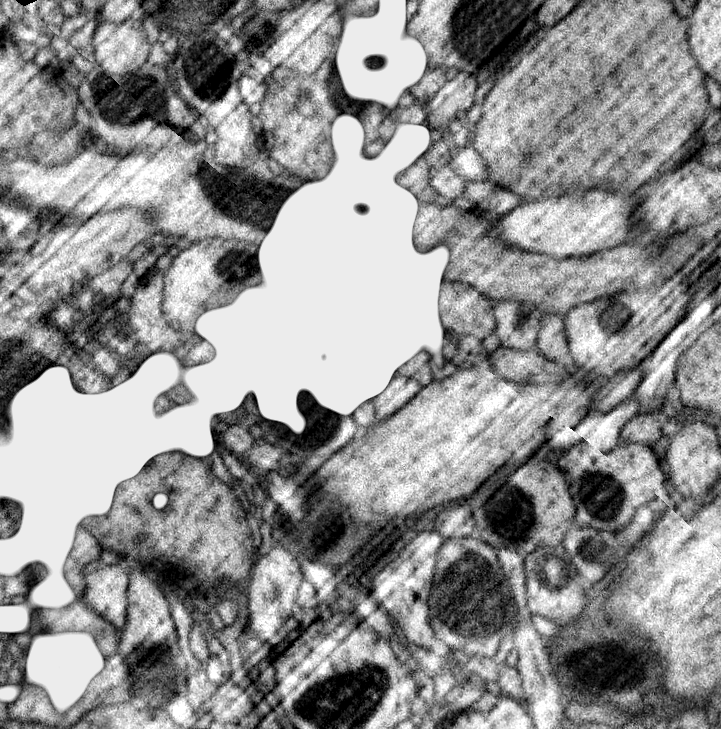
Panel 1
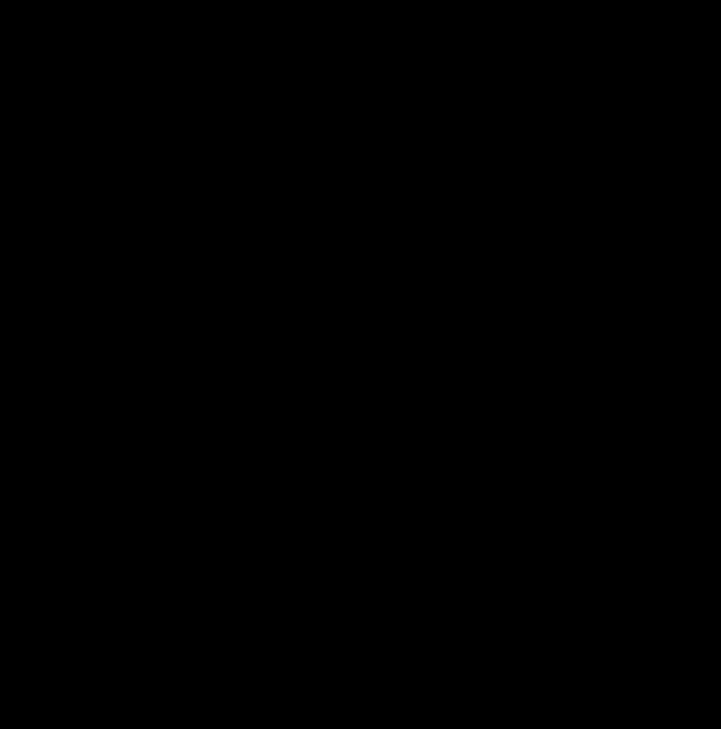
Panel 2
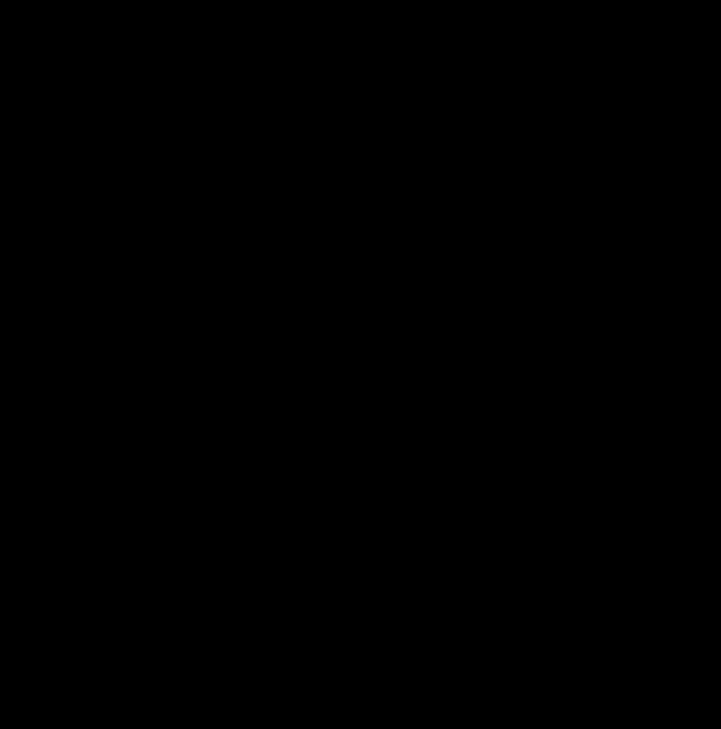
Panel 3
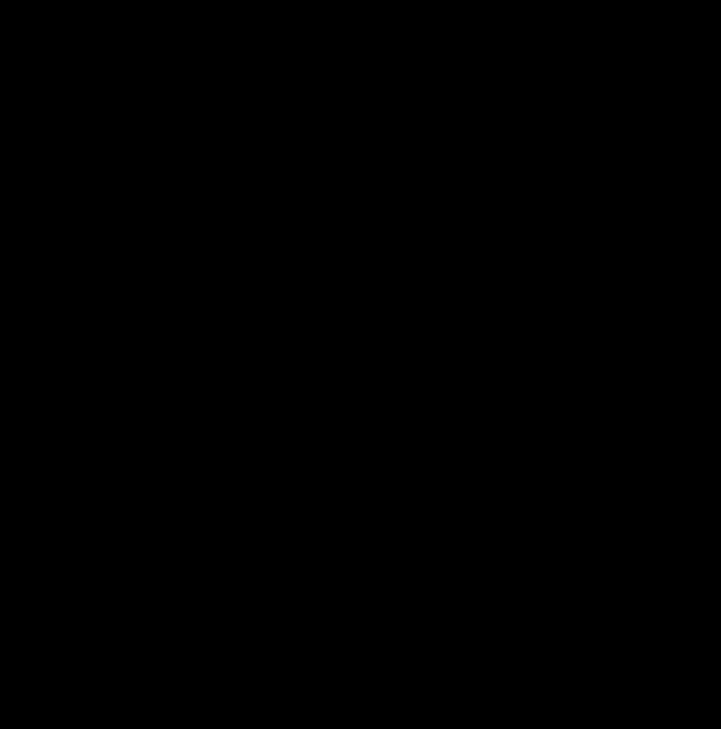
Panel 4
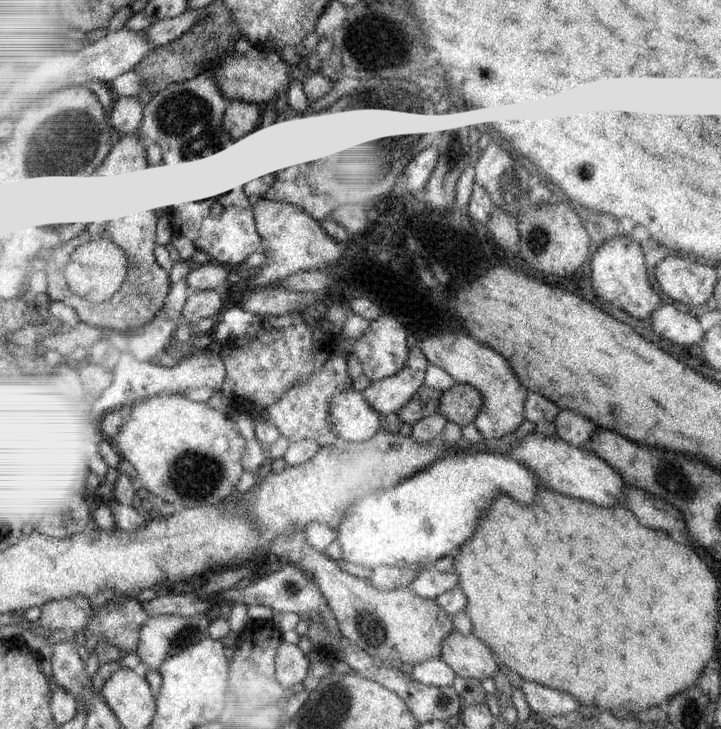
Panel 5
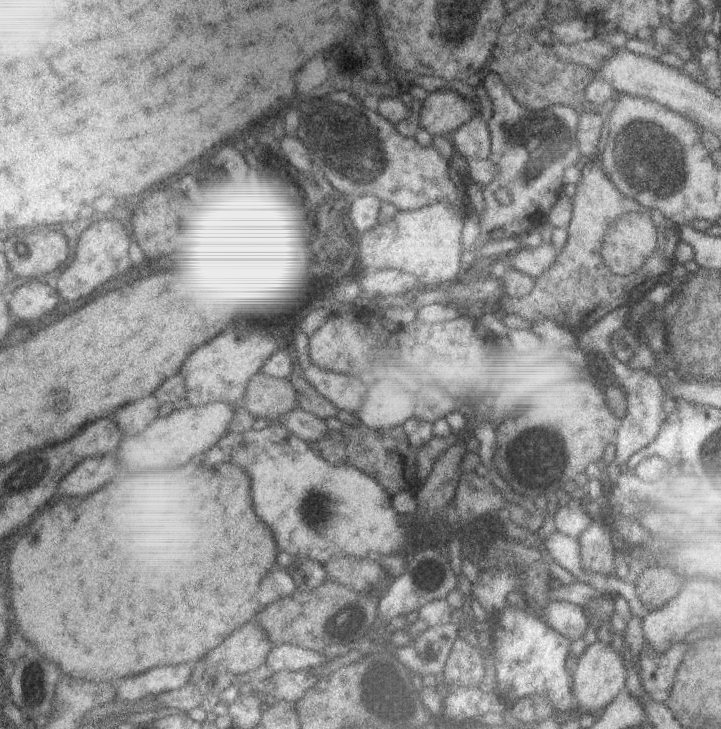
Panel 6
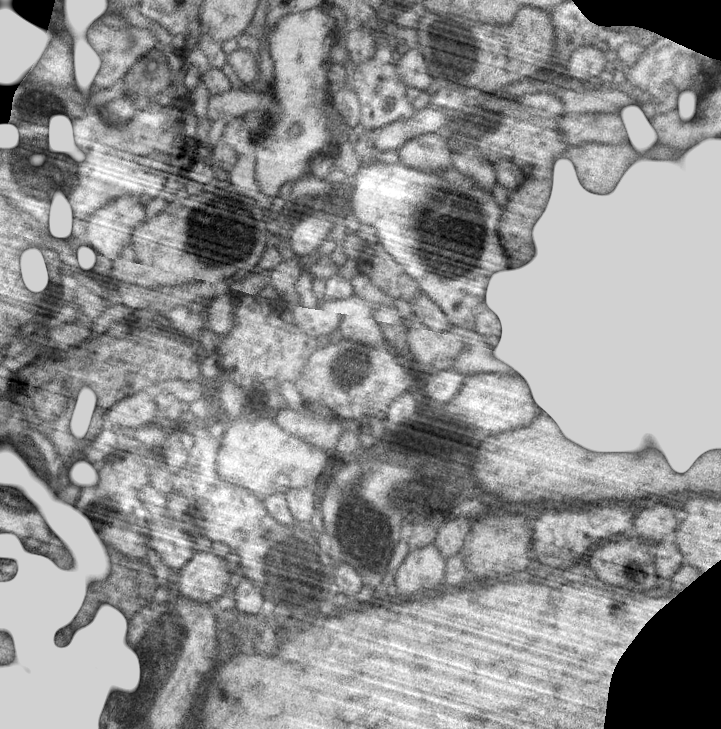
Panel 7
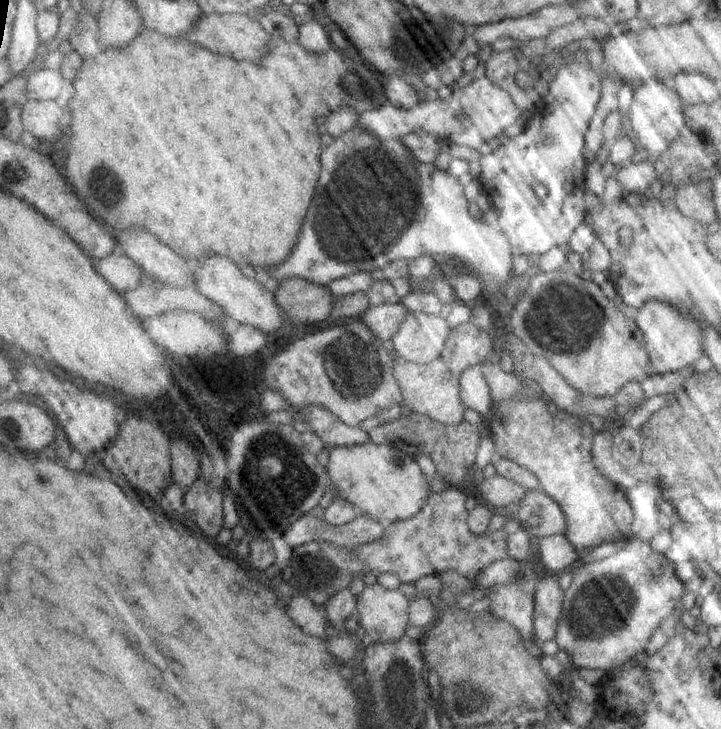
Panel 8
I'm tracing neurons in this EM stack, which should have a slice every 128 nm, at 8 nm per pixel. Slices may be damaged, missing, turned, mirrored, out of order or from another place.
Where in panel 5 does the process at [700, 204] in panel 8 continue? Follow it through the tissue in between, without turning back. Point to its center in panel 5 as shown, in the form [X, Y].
[72, 615]

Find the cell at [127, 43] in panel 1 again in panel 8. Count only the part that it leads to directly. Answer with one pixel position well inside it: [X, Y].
[657, 114]

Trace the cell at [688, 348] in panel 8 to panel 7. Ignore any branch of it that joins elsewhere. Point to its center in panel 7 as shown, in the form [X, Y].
[110, 229]

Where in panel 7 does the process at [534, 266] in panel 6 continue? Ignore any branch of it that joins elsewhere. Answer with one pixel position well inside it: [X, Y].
[139, 409]

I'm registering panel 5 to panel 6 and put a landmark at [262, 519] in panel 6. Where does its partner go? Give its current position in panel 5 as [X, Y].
[460, 535]

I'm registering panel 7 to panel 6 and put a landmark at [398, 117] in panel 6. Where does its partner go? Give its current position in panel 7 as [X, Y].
[236, 586]

